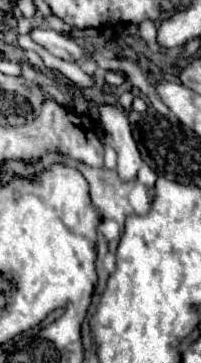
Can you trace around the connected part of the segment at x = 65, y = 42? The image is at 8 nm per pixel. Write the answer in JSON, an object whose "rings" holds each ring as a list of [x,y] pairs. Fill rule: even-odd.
{"rings":[[[31,30],[31,38],[45,46],[53,56],[67,60],[67,62],[79,62],[81,58],[85,58],[85,50],[71,38],[63,36],[61,32],[55,30]]]}

